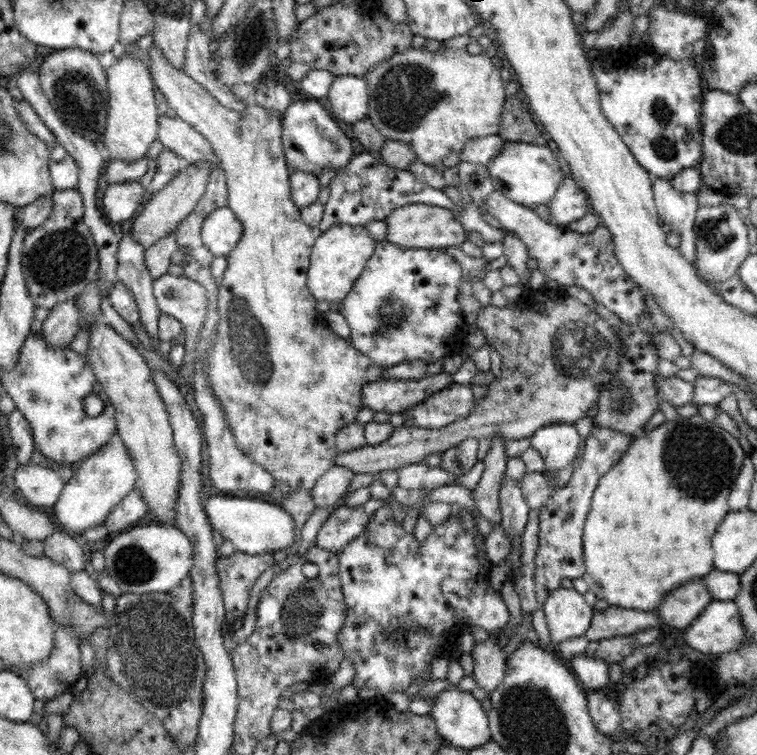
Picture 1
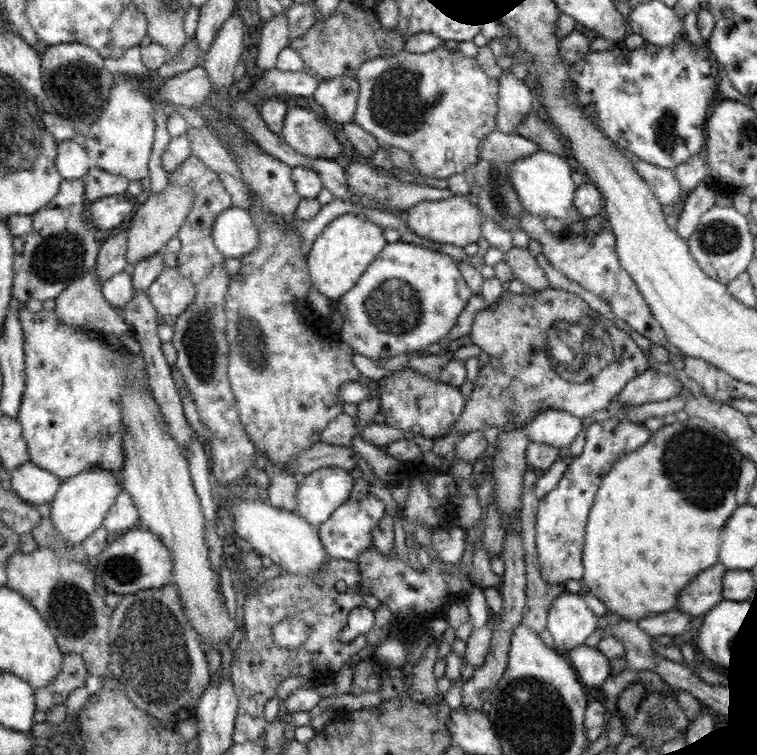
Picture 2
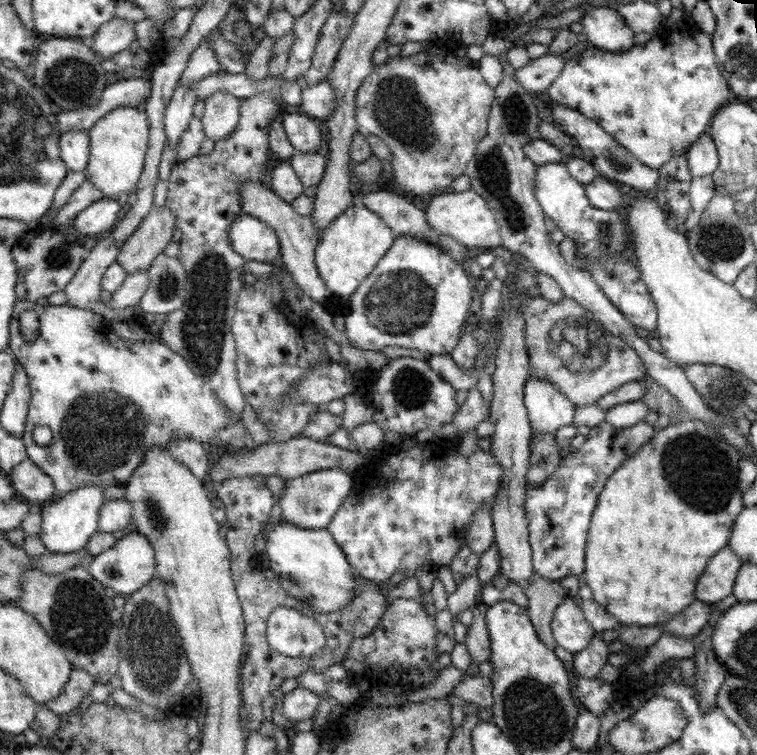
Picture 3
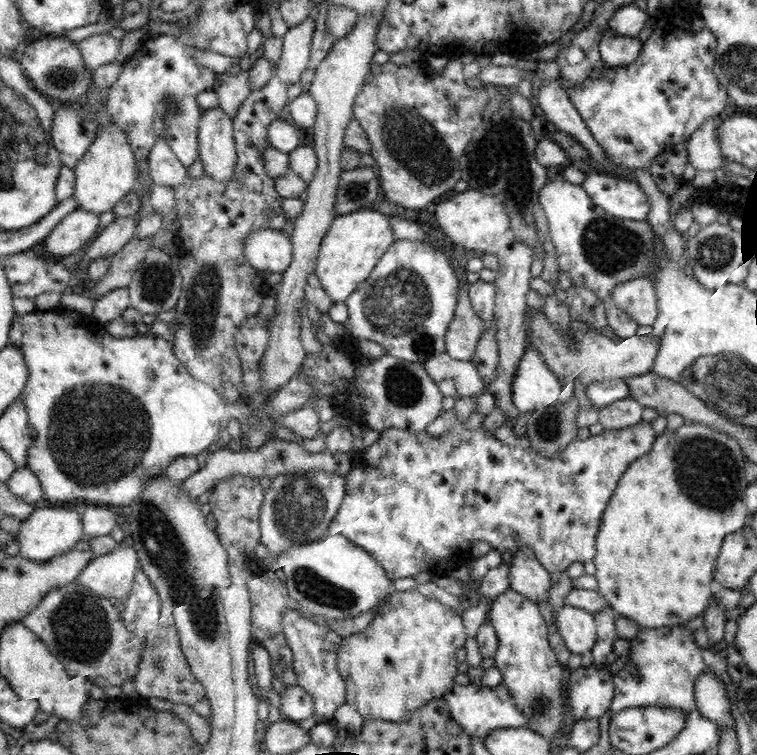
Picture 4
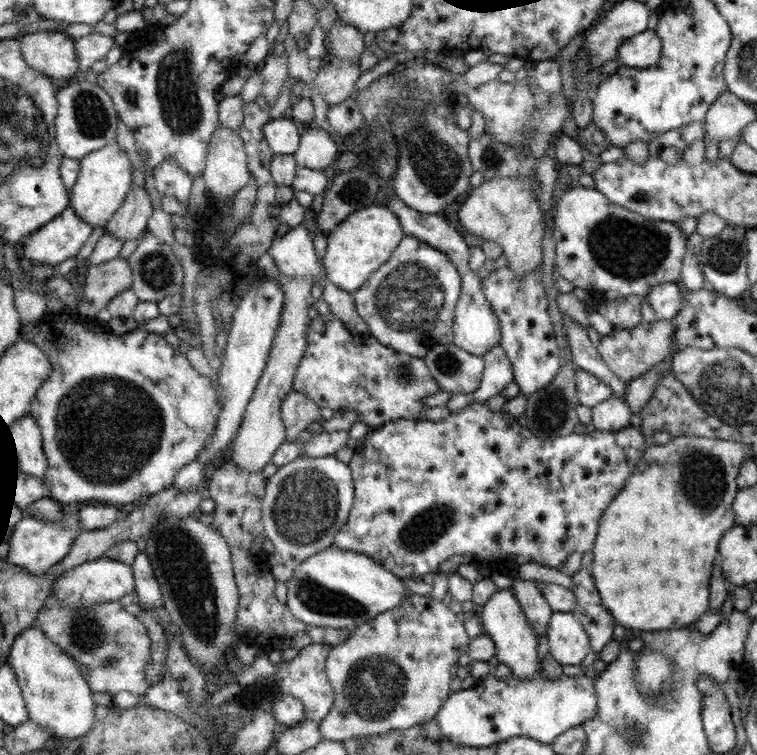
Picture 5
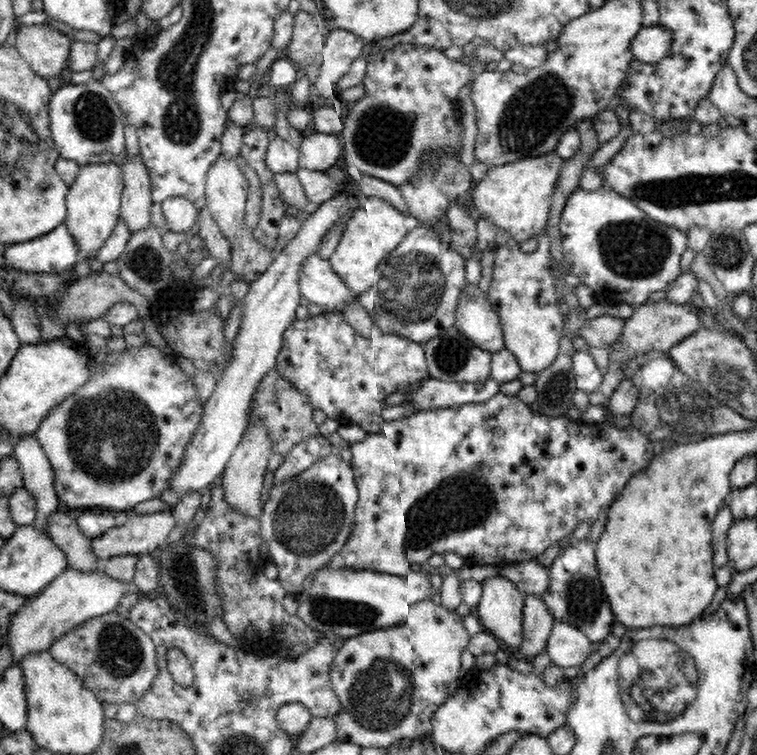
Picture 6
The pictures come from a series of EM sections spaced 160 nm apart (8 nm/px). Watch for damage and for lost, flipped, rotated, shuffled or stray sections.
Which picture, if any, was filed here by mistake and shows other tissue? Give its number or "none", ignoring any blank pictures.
none

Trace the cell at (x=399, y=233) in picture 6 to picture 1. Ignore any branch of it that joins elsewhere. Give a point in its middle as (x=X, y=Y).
(x=342, y=253)

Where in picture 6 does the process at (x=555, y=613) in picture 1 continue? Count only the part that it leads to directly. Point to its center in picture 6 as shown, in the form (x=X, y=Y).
(x=567, y=646)

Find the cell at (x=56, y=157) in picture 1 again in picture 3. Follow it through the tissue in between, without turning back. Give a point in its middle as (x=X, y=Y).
(x=76, y=145)

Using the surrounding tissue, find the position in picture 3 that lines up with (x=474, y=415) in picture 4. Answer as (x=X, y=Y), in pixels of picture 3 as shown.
(x=480, y=411)

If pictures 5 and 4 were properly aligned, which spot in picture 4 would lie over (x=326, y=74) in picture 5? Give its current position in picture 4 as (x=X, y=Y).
(x=320, y=78)

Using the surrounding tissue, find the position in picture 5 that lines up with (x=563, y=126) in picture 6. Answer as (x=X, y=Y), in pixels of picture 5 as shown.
(x=564, y=133)

